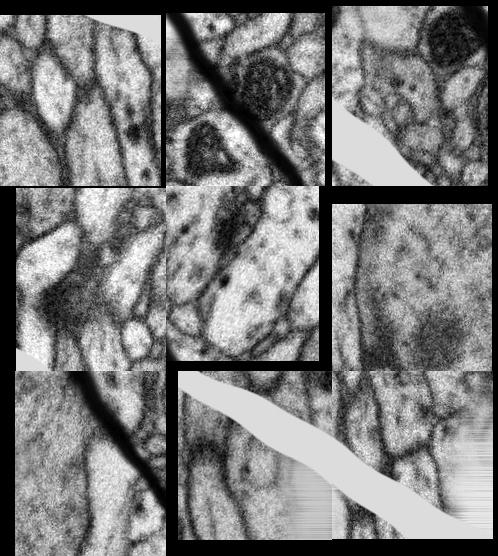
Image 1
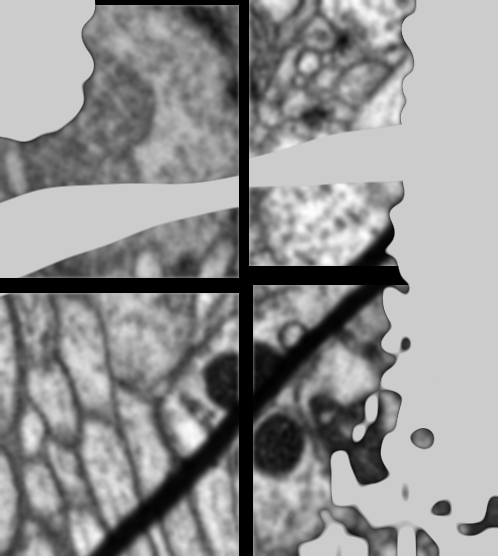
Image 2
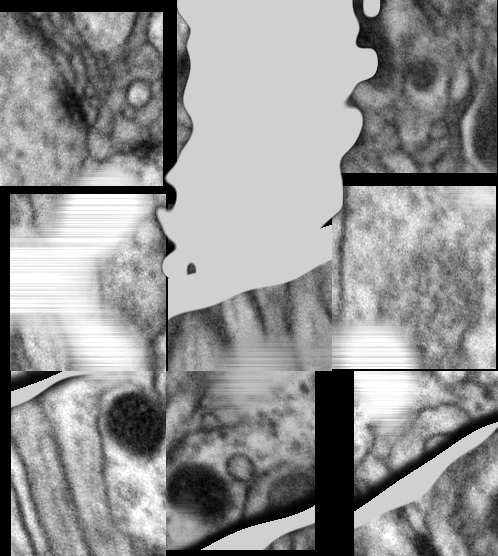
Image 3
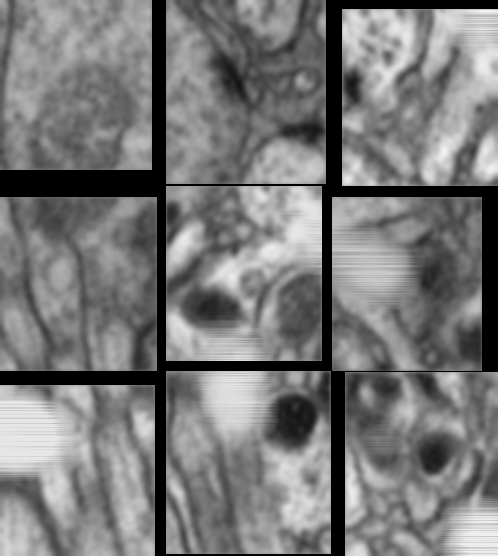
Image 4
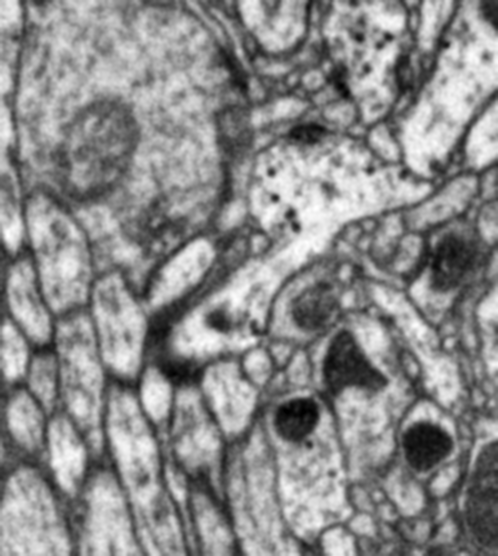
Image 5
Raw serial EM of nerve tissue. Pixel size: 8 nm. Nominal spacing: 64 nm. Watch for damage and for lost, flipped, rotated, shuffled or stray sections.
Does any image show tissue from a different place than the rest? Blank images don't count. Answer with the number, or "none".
none

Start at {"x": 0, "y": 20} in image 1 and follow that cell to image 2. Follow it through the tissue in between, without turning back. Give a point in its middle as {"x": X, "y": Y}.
{"x": 34, "y": 433}

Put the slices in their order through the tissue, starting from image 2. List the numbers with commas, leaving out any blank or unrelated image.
2, 3, 4, 5, 1

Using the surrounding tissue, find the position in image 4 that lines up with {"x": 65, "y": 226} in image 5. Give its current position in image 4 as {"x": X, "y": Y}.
{"x": 55, "y": 237}

